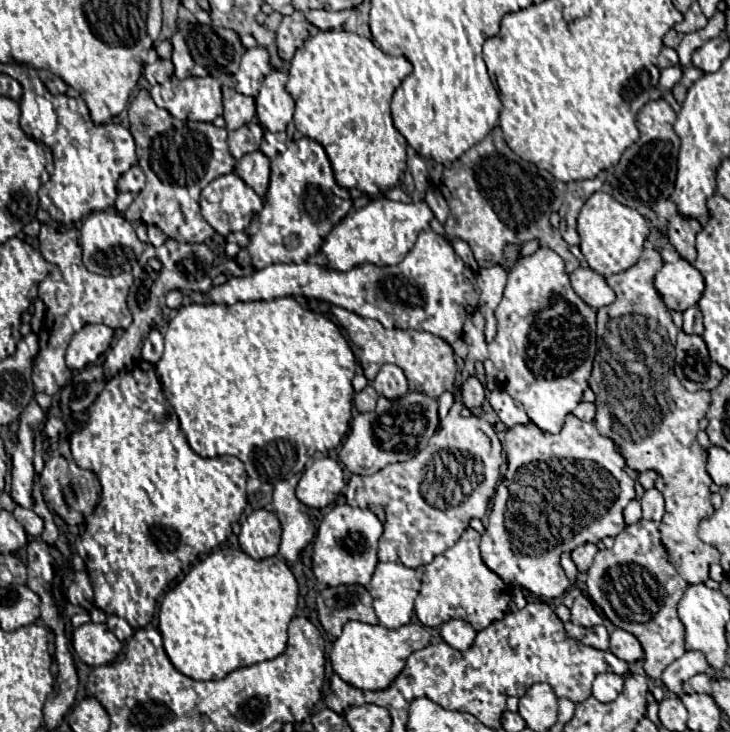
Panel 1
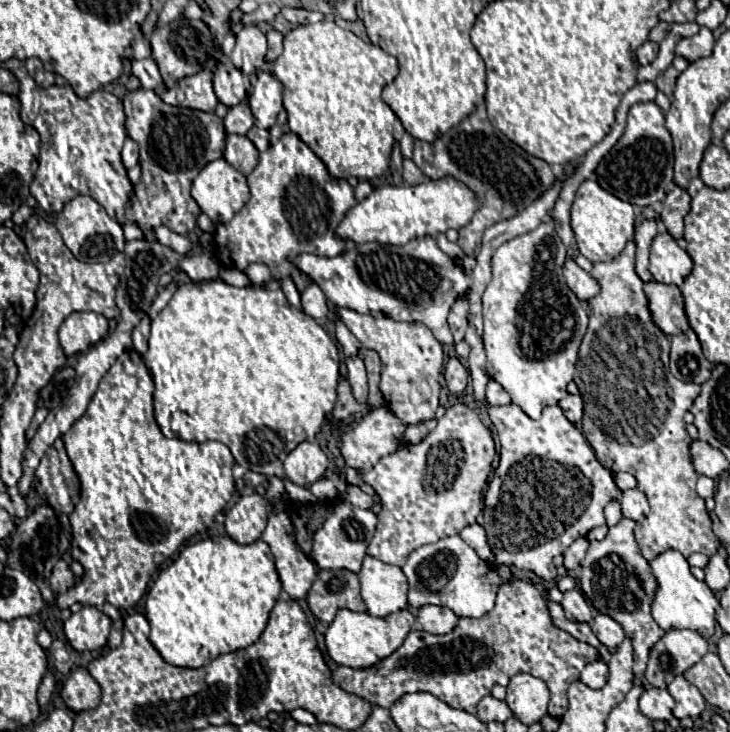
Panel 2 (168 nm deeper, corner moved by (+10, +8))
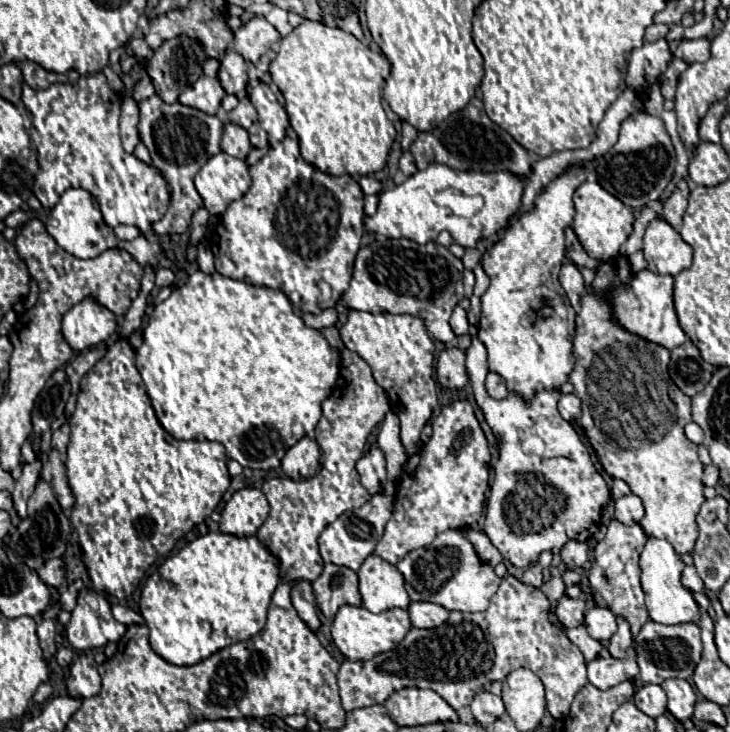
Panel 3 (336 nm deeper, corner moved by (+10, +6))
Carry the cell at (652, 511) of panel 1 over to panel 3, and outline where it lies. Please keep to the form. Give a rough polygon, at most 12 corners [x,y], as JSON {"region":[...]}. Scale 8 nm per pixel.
{"region":[[637,495],[621,497],[613,517],[623,525],[639,523],[645,509]]}

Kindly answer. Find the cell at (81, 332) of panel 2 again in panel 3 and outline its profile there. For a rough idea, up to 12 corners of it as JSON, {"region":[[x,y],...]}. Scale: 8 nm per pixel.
{"region":[[93,297],[63,315],[75,351],[107,341],[115,313]]}

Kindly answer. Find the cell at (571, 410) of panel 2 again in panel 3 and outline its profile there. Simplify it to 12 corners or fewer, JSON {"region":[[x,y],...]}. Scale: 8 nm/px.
{"region":[[561,395],[557,406],[561,417],[575,423],[581,417],[581,401]]}

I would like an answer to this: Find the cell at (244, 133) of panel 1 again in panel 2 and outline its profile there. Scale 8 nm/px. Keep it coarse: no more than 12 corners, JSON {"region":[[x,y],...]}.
{"region":[[247,103],[229,109],[225,131],[247,135],[253,113]]}

